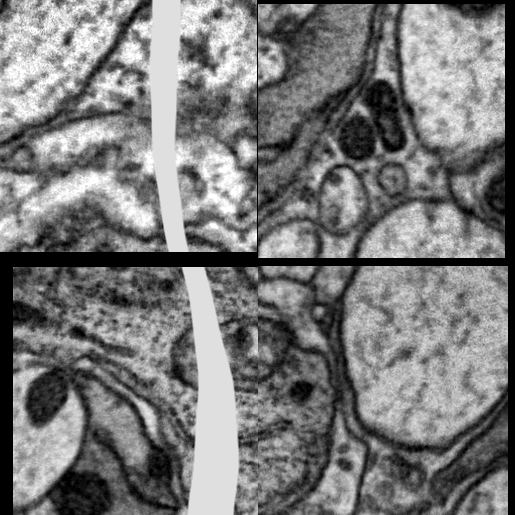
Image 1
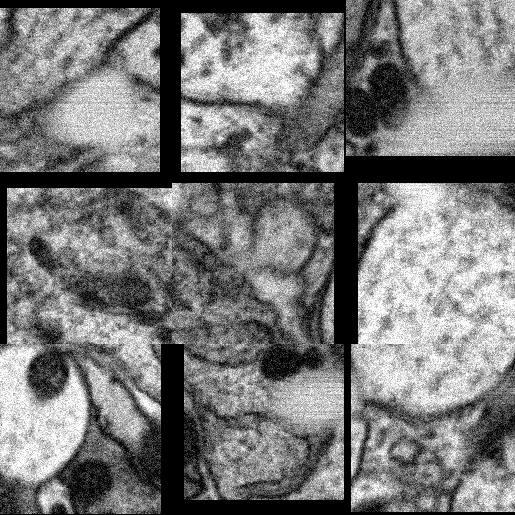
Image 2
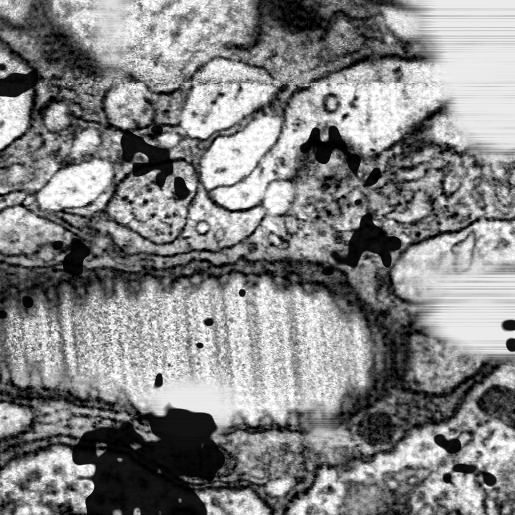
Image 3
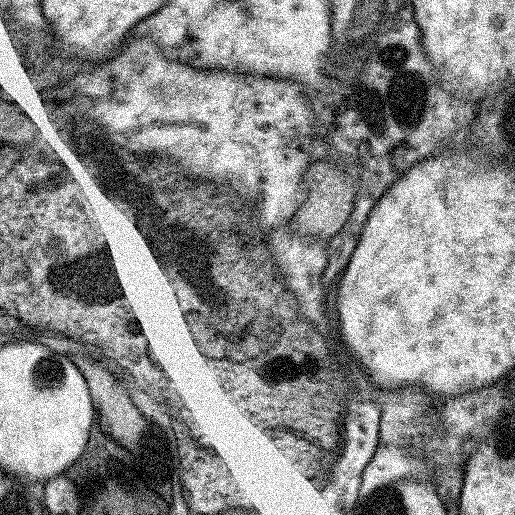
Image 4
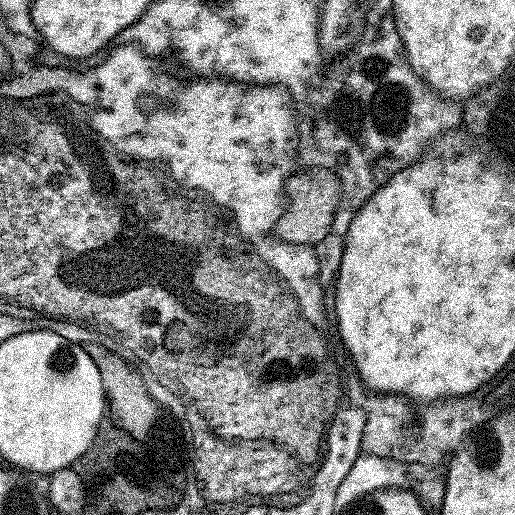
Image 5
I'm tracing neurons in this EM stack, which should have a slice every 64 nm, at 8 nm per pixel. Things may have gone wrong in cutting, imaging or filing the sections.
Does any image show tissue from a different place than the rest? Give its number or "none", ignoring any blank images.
3

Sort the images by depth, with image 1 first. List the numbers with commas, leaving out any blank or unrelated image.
1, 2, 4, 5

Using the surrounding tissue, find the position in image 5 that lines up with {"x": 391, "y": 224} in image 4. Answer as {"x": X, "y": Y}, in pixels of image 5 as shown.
{"x": 375, "y": 234}

